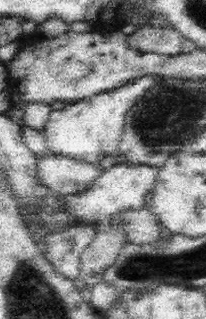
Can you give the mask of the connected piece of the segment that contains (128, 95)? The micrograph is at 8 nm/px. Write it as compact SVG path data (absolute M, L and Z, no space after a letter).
M154 76L142 77L128 87L120 87L108 94L67 103L64 109L52 109L46 115L40 133L44 137L45 154L68 158L78 163L85 163L95 169L108 169L119 162L122 149L124 115L134 105L134 100L154 81Z

